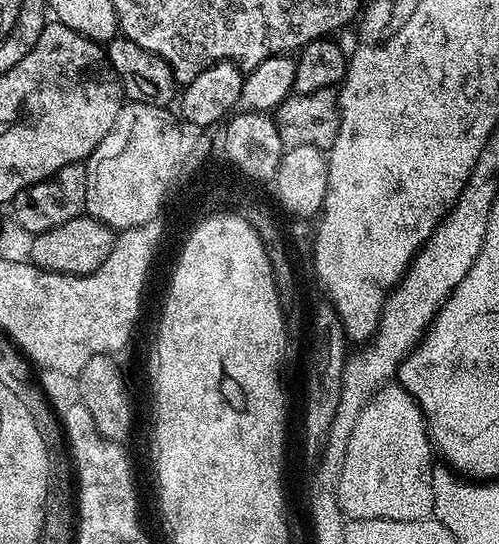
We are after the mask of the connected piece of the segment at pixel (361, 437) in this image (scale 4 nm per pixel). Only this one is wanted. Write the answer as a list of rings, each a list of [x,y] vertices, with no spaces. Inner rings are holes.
[[[384,384],[372,395],[362,408],[354,428],[350,432],[350,444],[340,464],[340,475],[336,477],[336,503],[347,519],[358,520],[422,520],[432,514],[434,488],[432,468],[434,465],[434,443],[424,421],[420,405],[412,393],[399,384]]]

